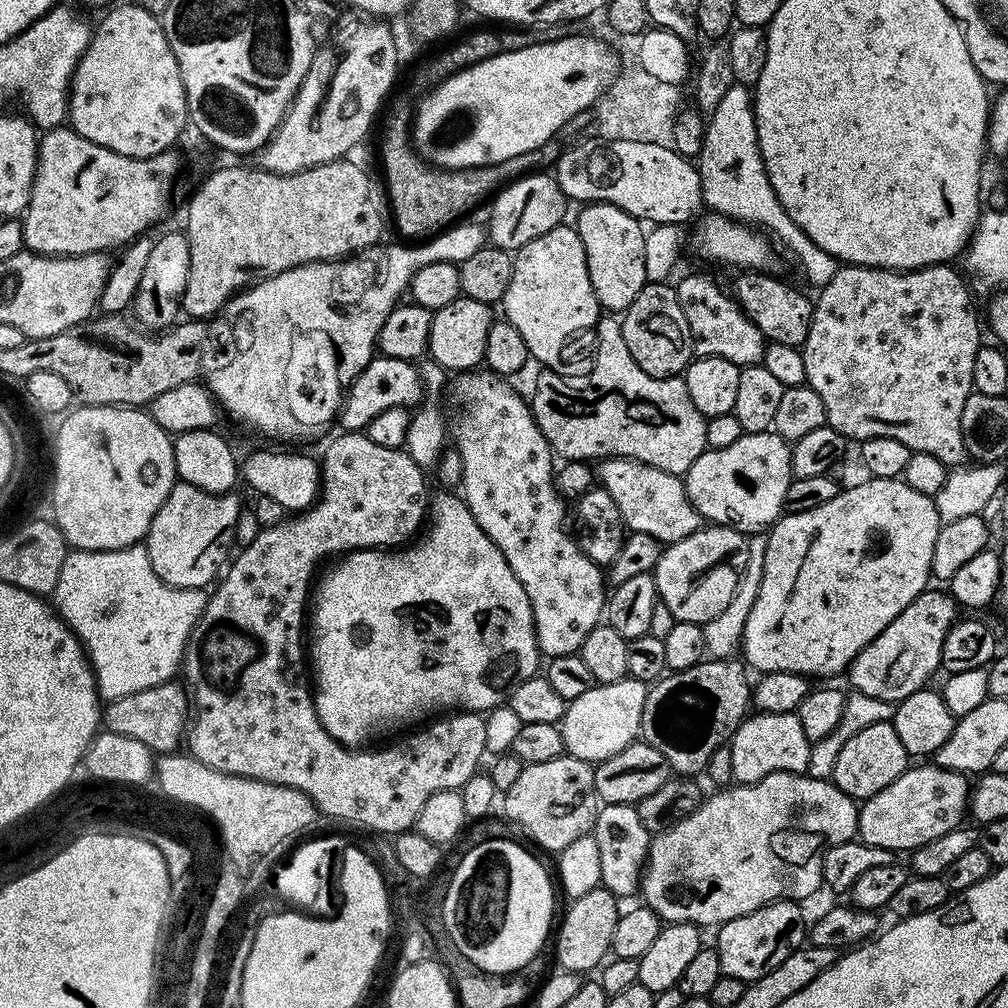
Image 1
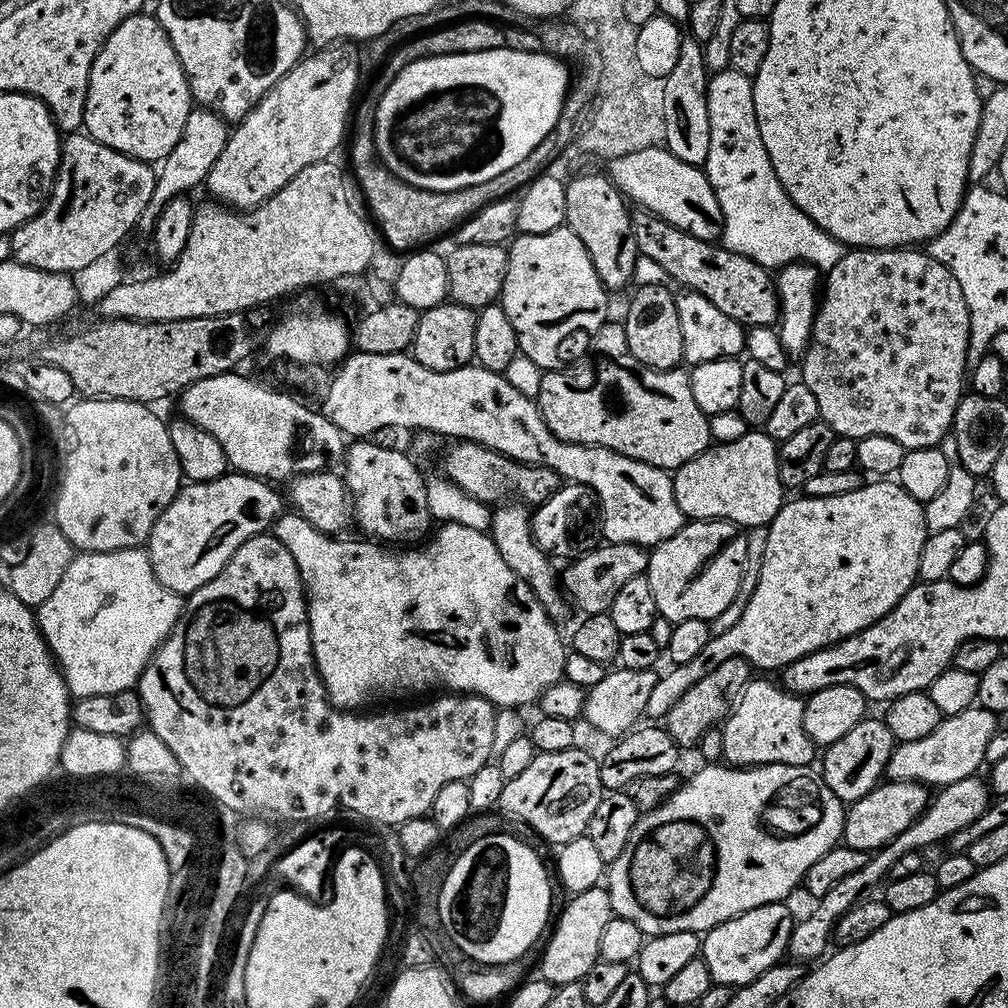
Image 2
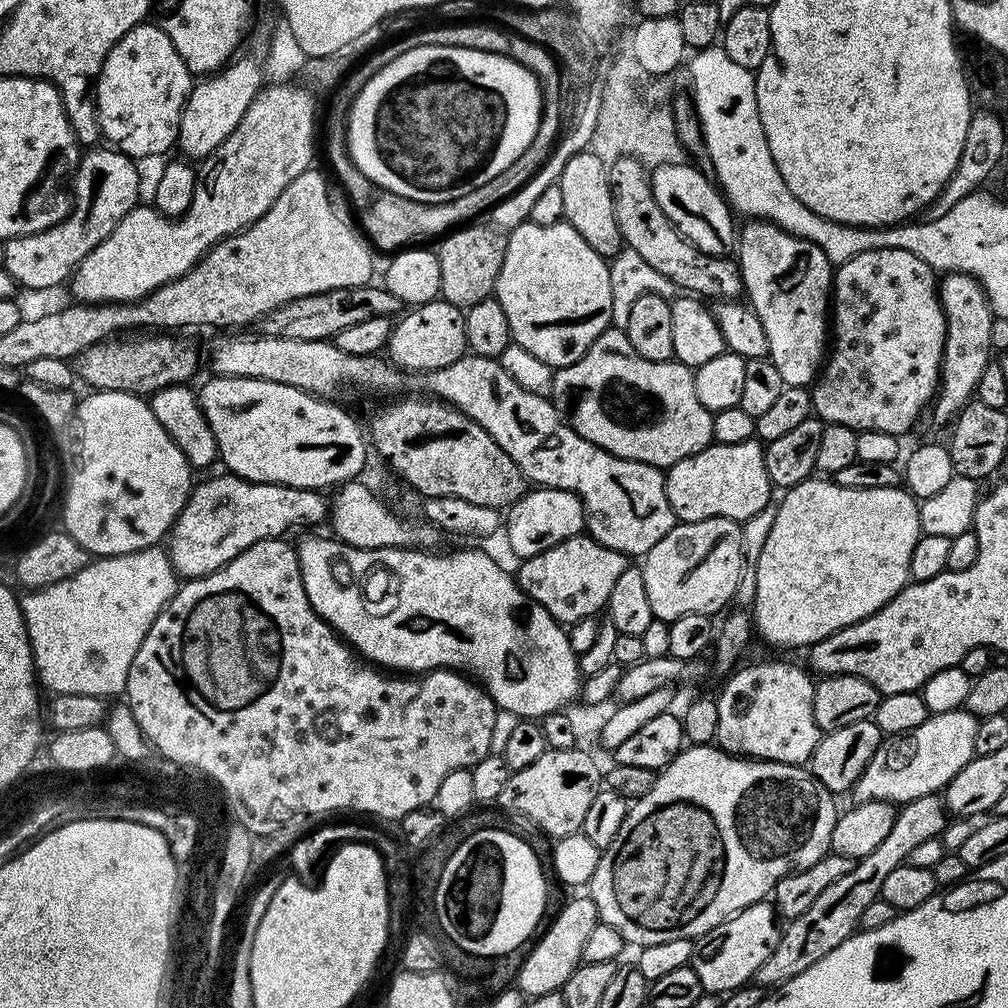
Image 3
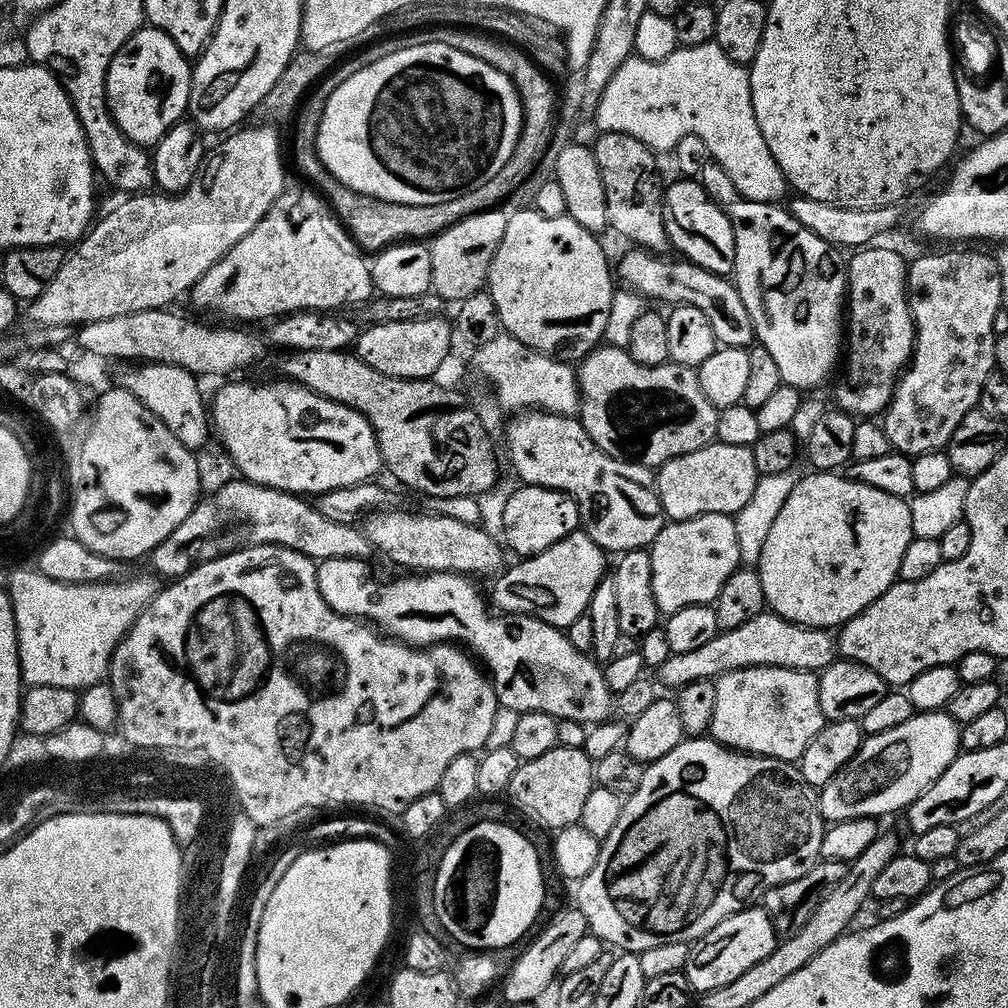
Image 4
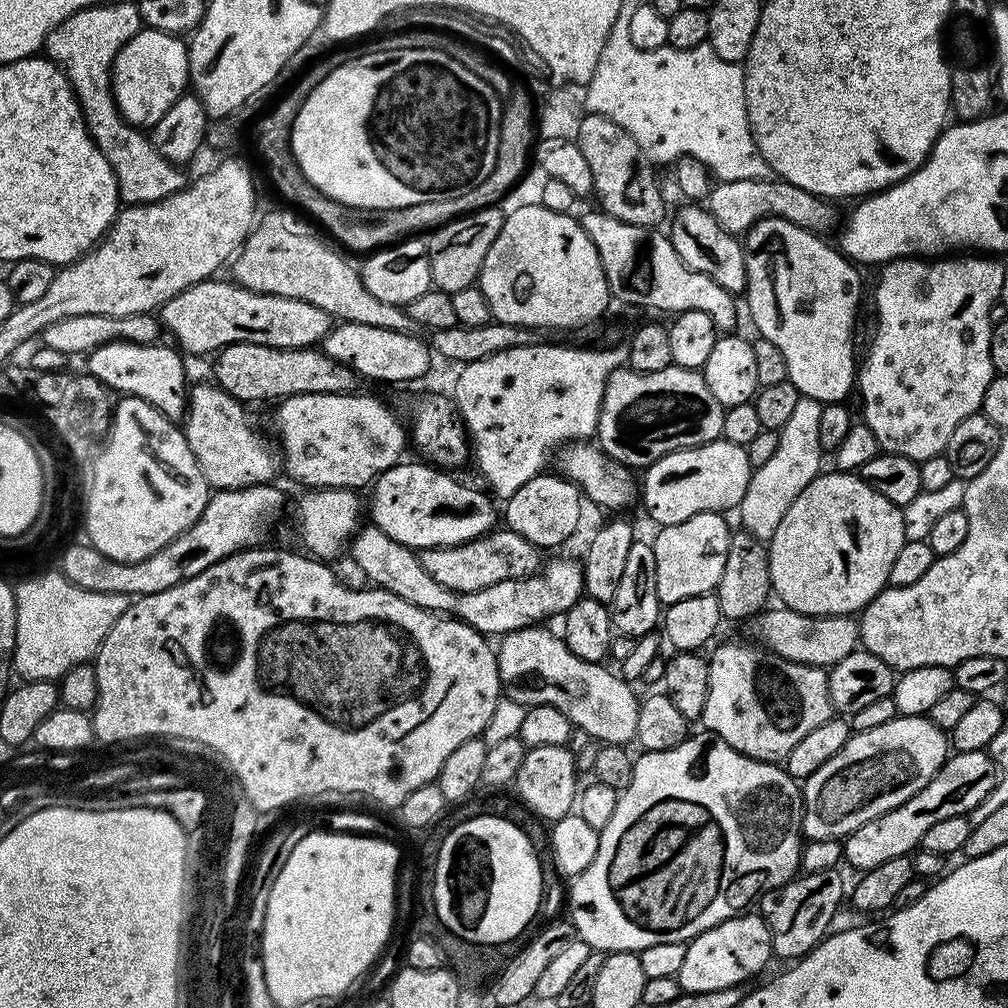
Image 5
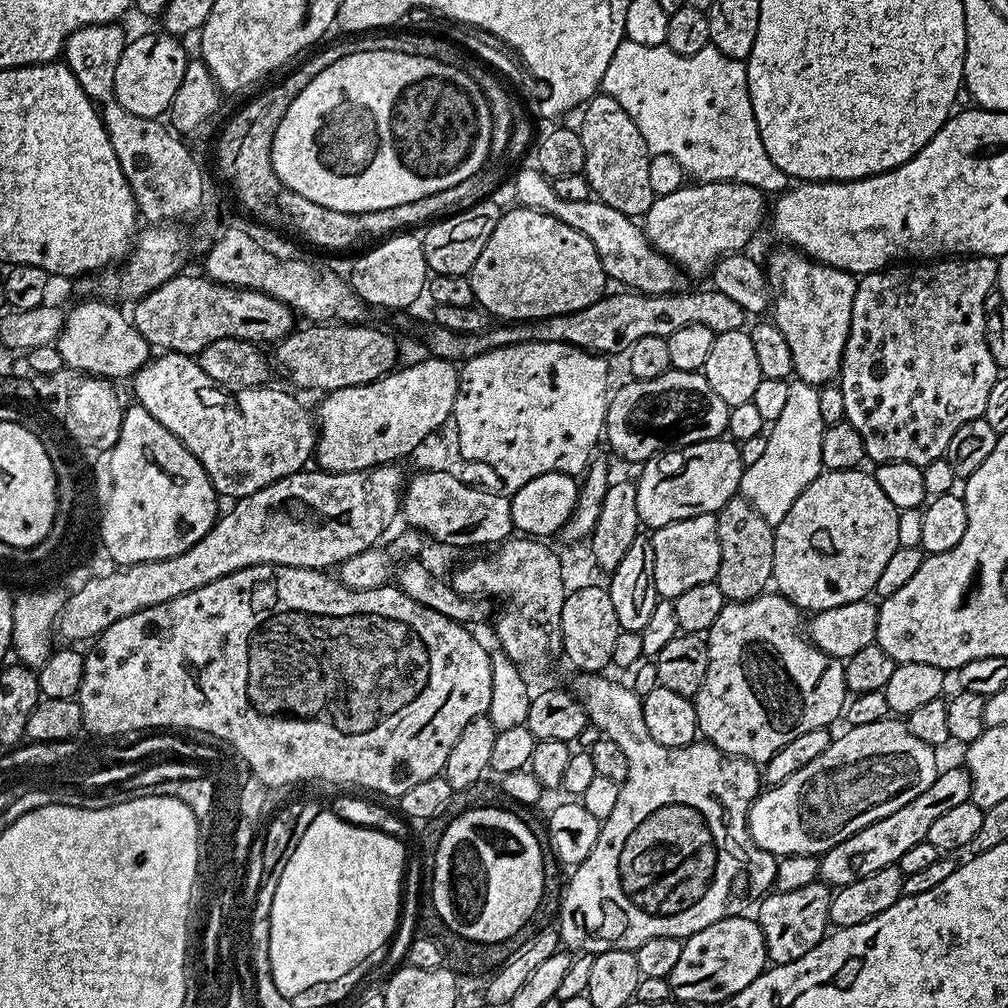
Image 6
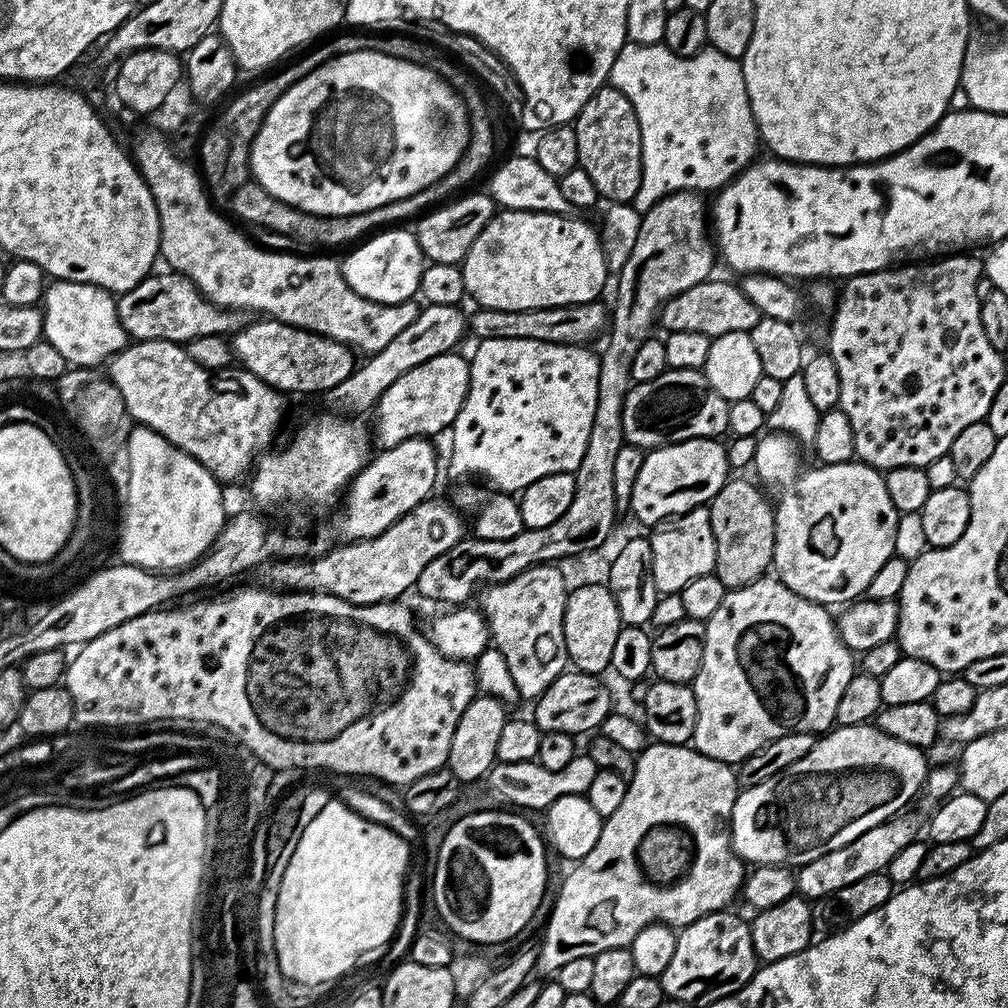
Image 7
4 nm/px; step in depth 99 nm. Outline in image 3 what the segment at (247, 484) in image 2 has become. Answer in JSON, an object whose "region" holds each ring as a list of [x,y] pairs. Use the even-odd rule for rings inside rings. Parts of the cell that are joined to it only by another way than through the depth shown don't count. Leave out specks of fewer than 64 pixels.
{"region":[[[223,475],[212,476],[201,484],[199,481],[193,487],[167,537],[166,551],[177,577],[208,576],[260,540],[283,537],[295,524],[320,524],[329,519],[330,500],[323,491],[285,484],[256,484],[240,476]]]}

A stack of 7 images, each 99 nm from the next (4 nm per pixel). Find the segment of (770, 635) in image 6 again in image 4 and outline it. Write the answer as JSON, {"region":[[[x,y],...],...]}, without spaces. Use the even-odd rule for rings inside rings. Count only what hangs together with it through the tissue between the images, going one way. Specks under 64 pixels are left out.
{"region":[[[778,666],[739,668],[716,677],[718,698],[714,701],[714,718],[710,729],[711,739],[729,750],[753,756],[772,756],[775,760],[799,761],[800,755],[810,746],[814,734],[825,726],[822,706],[818,706],[818,676],[815,672],[799,672]]]}

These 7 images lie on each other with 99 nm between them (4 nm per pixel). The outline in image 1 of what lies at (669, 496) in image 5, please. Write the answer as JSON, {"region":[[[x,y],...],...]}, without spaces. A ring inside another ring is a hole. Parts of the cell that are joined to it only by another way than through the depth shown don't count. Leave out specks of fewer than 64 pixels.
{"region":[[[750,432],[725,448],[708,448],[690,466],[682,479],[684,489],[698,514],[716,526],[736,528],[751,534],[765,531],[785,511],[786,490],[793,482],[789,441],[778,433]]]}

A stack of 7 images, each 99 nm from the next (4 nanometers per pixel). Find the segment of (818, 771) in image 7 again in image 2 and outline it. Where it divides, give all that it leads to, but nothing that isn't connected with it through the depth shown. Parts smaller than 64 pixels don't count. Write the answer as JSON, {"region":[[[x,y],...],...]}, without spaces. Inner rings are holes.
{"region":[[[979,706],[967,708],[953,716],[943,717],[940,724],[934,730],[930,730],[930,734],[926,734],[926,738],[918,738],[914,742],[906,742],[905,744],[897,743],[893,747],[888,759],[887,779],[914,780],[925,786],[933,786],[932,784],[943,786],[958,782],[967,776],[977,775],[981,771],[980,766],[982,767],[985,763],[986,744],[990,742],[991,736],[998,731],[996,720],[998,720],[997,713]]]}

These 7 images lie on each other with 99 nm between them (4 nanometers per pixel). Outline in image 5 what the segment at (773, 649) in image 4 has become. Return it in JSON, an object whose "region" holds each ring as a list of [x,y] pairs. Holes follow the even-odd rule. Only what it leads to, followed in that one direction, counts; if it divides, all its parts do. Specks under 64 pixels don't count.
{"region":[[[772,606],[755,617],[756,636],[761,645],[790,662],[823,668],[842,662],[846,654],[857,651],[860,626],[852,616],[807,616],[793,608]]]}

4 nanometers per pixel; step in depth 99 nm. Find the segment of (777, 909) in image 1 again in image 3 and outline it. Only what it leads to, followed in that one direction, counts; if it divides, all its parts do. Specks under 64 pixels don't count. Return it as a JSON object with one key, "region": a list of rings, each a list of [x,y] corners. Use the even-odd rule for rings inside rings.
{"region":[[[771,903],[751,904],[695,941],[690,966],[698,974],[698,982],[702,982],[705,993],[735,992],[755,977],[758,966],[774,954],[774,946],[780,941],[782,928],[776,925],[776,920],[778,913]]]}

